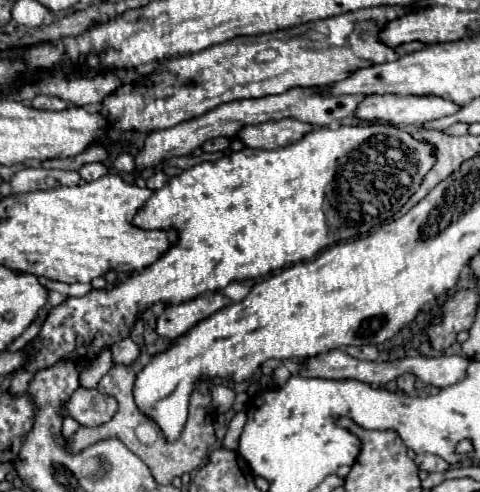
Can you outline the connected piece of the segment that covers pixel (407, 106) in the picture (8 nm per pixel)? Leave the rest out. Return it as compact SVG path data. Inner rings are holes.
M372 94L360 102L356 116L368 122L388 124L424 124L444 116L452 116L460 110L452 100L438 96L400 96L400 94Z

